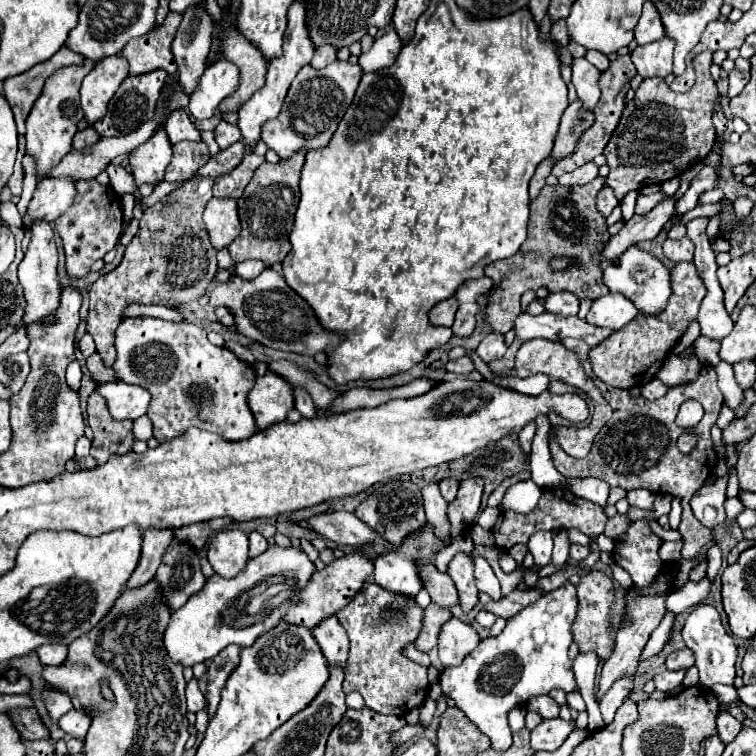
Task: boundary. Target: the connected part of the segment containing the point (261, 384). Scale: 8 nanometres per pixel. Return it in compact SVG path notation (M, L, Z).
M266 372L256 380L254 388L250 390L248 406L254 414L258 430L282 422L288 410L294 408L294 396L290 384L284 378L276 376L274 372Z

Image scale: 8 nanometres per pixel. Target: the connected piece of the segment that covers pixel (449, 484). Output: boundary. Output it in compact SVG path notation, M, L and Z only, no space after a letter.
M442 480L440 482L440 494L444 494L446 502L452 502L458 492L458 482L456 480Z

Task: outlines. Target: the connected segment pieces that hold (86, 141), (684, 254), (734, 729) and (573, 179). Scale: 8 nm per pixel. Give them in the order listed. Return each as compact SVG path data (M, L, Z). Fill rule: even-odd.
M88 126L86 130L82 130L82 132L78 132L78 134L74 136L74 148L76 148L76 150L82 150L82 148L86 148L86 146L96 144L98 140L100 140L100 134L98 134L92 126Z
M686 236L680 238L680 240L666 238L666 242L664 242L664 254L672 262L690 262L692 260L692 252L694 252L694 244Z
M728 712L718 714L718 736L720 736L722 744L730 744L738 736L740 728L742 728L742 724Z
M588 162L580 168L576 168L574 172L568 172L564 176L558 178L558 182L562 186L572 186L572 184L588 184L590 180L594 180L598 176L598 166L594 162Z

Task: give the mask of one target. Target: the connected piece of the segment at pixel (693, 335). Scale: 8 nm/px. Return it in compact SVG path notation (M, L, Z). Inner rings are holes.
M695 320L688 326L688 330L686 330L682 338L680 338L675 348L672 349L672 353L679 355L685 348L692 345L700 334L700 326Z

